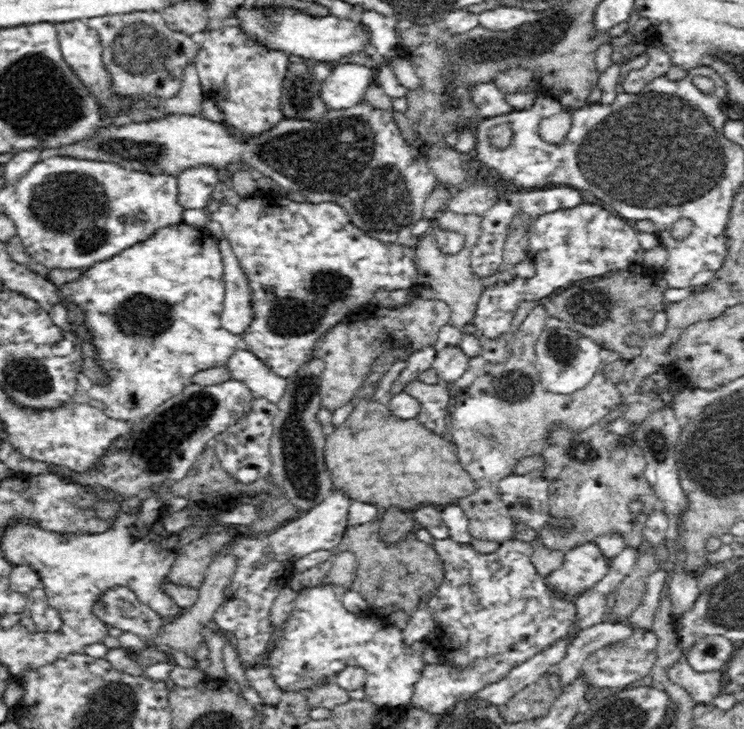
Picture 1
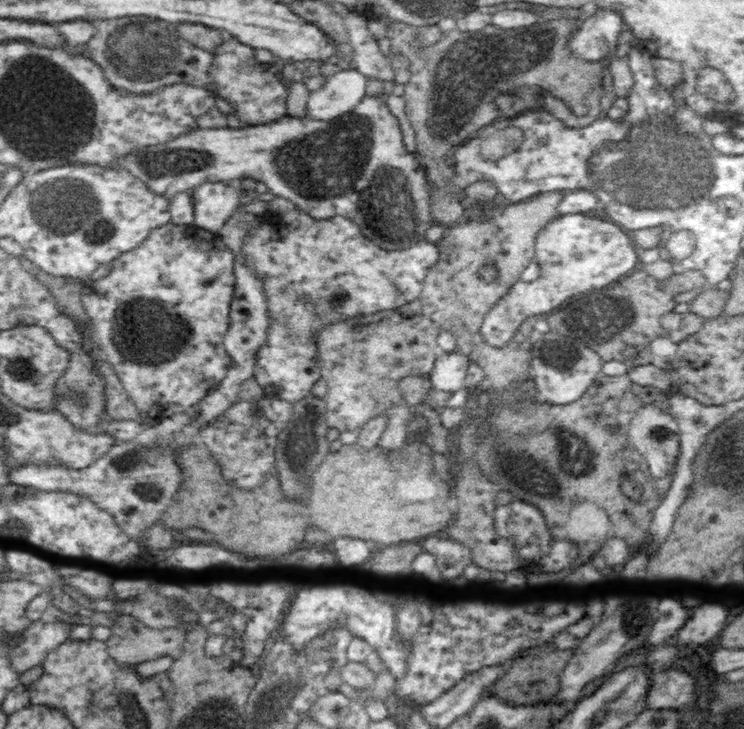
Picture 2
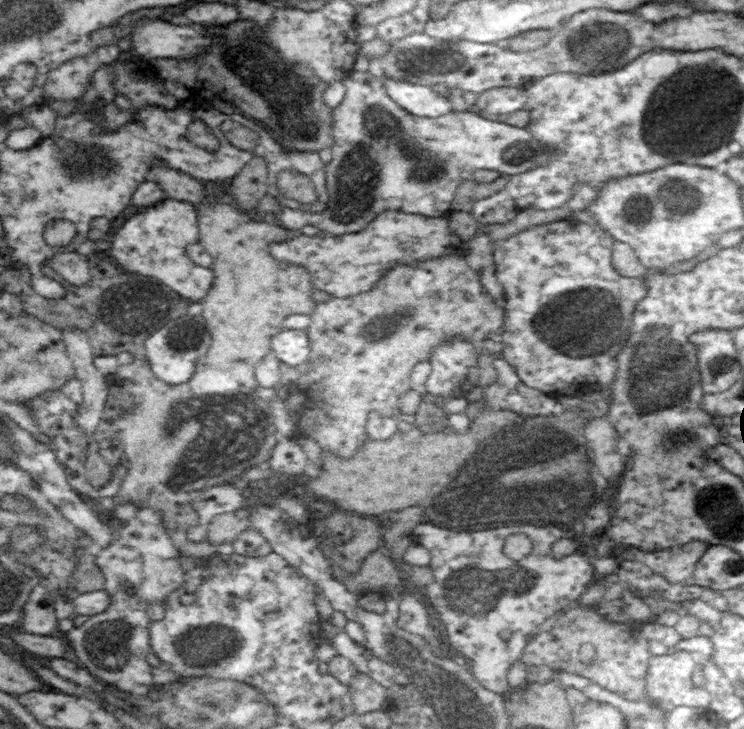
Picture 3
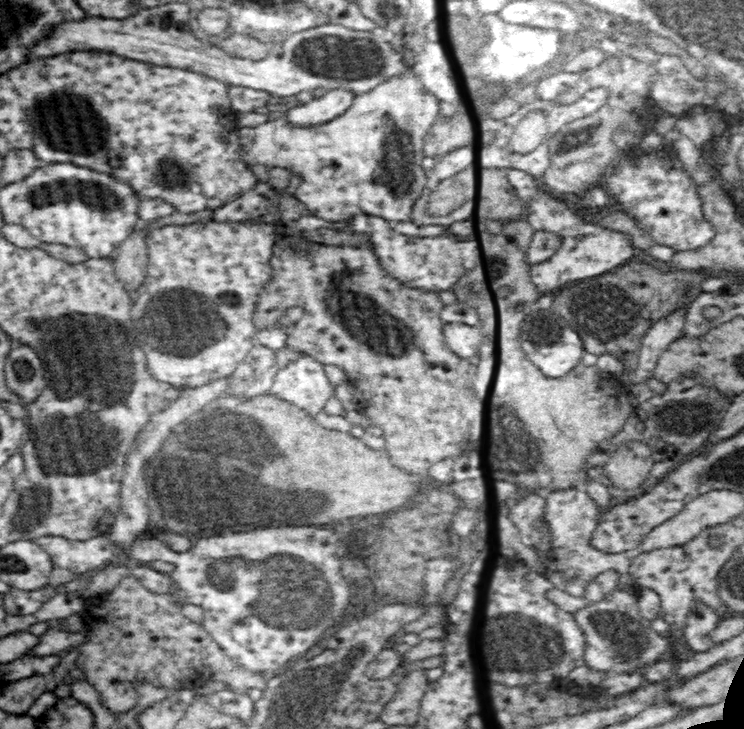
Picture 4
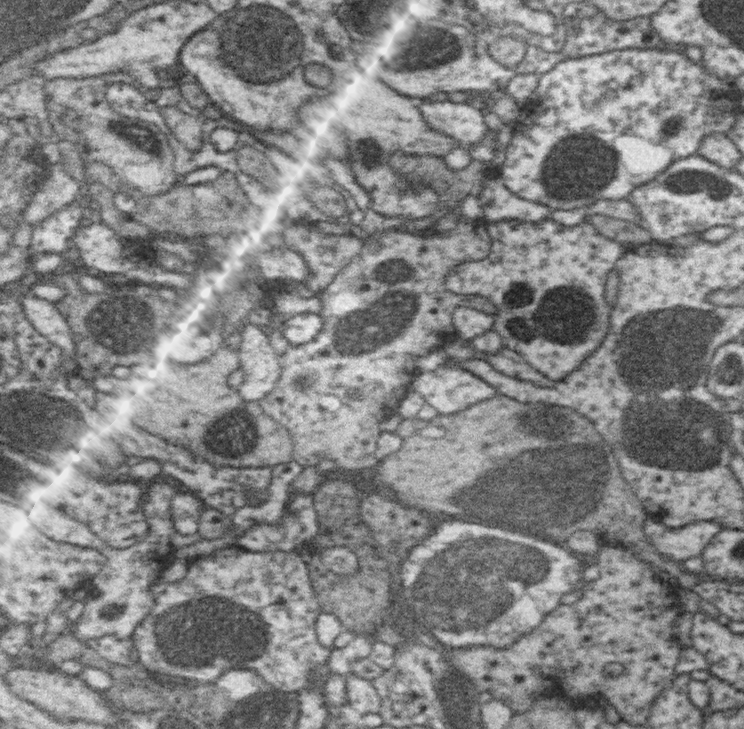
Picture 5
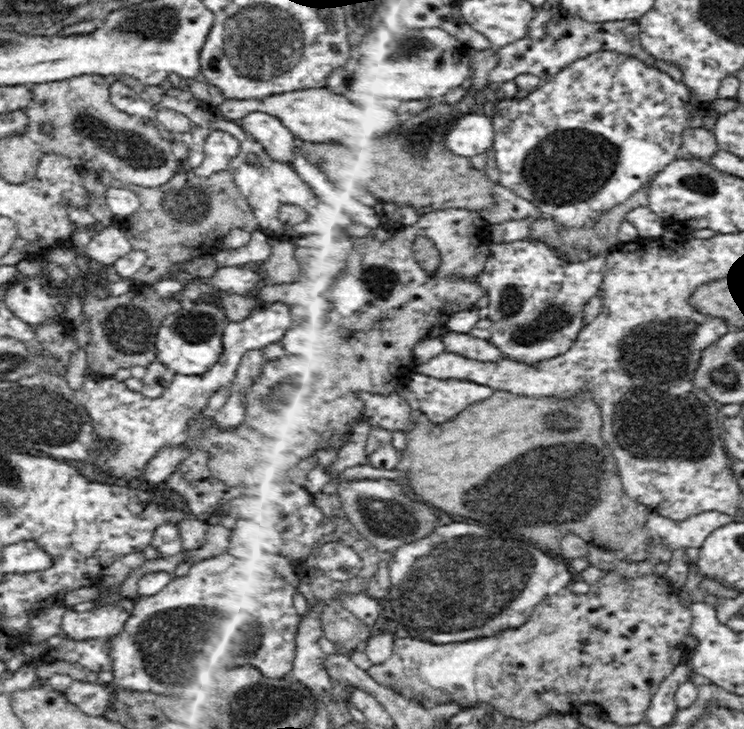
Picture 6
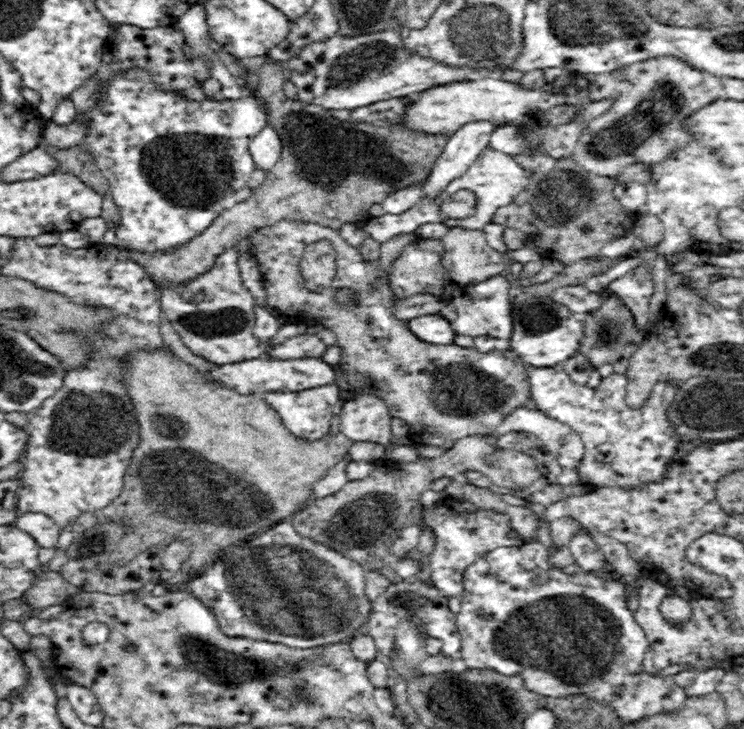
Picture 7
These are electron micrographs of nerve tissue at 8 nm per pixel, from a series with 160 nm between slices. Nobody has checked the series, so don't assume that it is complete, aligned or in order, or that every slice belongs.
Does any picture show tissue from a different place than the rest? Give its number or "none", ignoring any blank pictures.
none

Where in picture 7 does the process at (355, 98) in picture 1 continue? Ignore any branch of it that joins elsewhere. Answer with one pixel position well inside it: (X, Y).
(264, 148)

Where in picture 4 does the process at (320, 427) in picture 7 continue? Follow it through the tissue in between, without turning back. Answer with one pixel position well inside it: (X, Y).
(303, 384)

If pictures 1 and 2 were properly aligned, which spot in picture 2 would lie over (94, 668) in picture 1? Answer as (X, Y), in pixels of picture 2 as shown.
(96, 653)

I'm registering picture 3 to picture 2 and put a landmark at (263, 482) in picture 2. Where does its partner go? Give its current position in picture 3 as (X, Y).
(478, 460)

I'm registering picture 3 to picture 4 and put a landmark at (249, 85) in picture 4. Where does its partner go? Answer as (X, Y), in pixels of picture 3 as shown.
(508, 86)

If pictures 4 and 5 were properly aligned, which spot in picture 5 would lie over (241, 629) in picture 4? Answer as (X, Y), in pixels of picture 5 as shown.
(514, 622)

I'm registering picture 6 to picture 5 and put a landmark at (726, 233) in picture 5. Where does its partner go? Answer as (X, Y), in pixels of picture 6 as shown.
(723, 234)

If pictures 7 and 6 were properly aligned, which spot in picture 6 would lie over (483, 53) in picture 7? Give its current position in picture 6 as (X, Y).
(258, 59)

